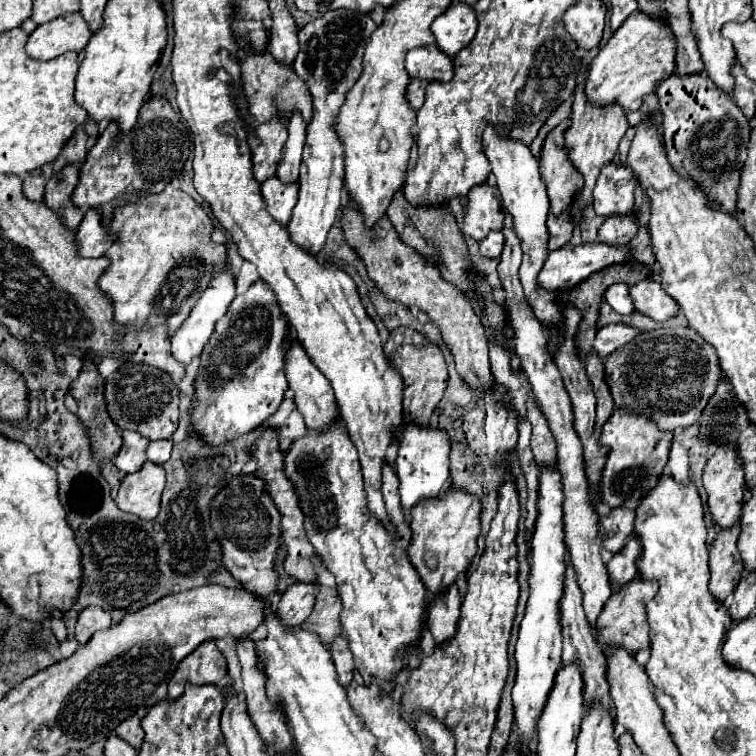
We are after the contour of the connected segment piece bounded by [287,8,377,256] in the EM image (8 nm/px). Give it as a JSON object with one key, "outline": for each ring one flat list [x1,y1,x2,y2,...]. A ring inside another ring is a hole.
{"outline":[[329,10,313,22,299,28,299,54,295,58,295,72,307,84,313,96,313,120,307,126,307,140,303,148,303,162,299,172,299,198,287,224,289,238,317,256,327,240,329,228,337,220,337,208,341,204,341,192,345,186,343,170,343,142,335,132,335,120,339,108,345,102,347,90,361,76,361,62,367,40,375,32,377,24,369,14,355,10]]}

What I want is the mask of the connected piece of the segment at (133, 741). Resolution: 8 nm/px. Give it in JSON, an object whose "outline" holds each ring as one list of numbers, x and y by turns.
{"outline":[[131,716,131,718,123,720,123,722,115,728,115,732,117,732,123,740,127,740,135,750,141,748,143,728,141,728,141,724,139,724,139,716]]}

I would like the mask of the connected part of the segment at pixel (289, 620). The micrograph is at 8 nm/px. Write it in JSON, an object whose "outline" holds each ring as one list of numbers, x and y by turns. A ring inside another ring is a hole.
{"outline":[[295,582,291,584,277,604,279,616,283,616,283,624,303,624,303,620,313,612,317,582]]}

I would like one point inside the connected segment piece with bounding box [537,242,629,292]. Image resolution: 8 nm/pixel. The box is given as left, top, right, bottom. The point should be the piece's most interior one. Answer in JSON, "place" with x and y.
{"place":[564,268]}

